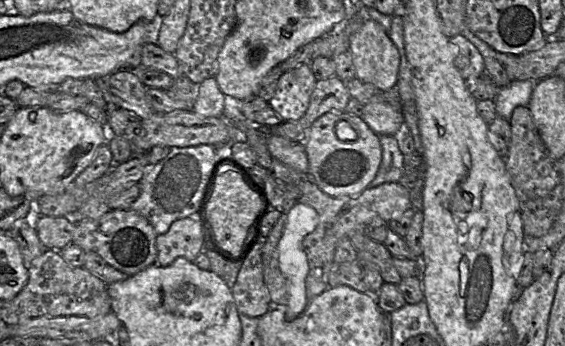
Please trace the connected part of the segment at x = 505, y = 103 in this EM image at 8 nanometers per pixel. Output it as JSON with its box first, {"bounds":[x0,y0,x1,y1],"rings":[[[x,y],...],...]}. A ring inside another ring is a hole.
{"bounds":[493,80,537,122],"rings":[[[532,80],[512,81],[509,85],[500,87],[499,93],[493,100],[497,114],[509,122],[516,107],[528,106],[537,82]]]}

